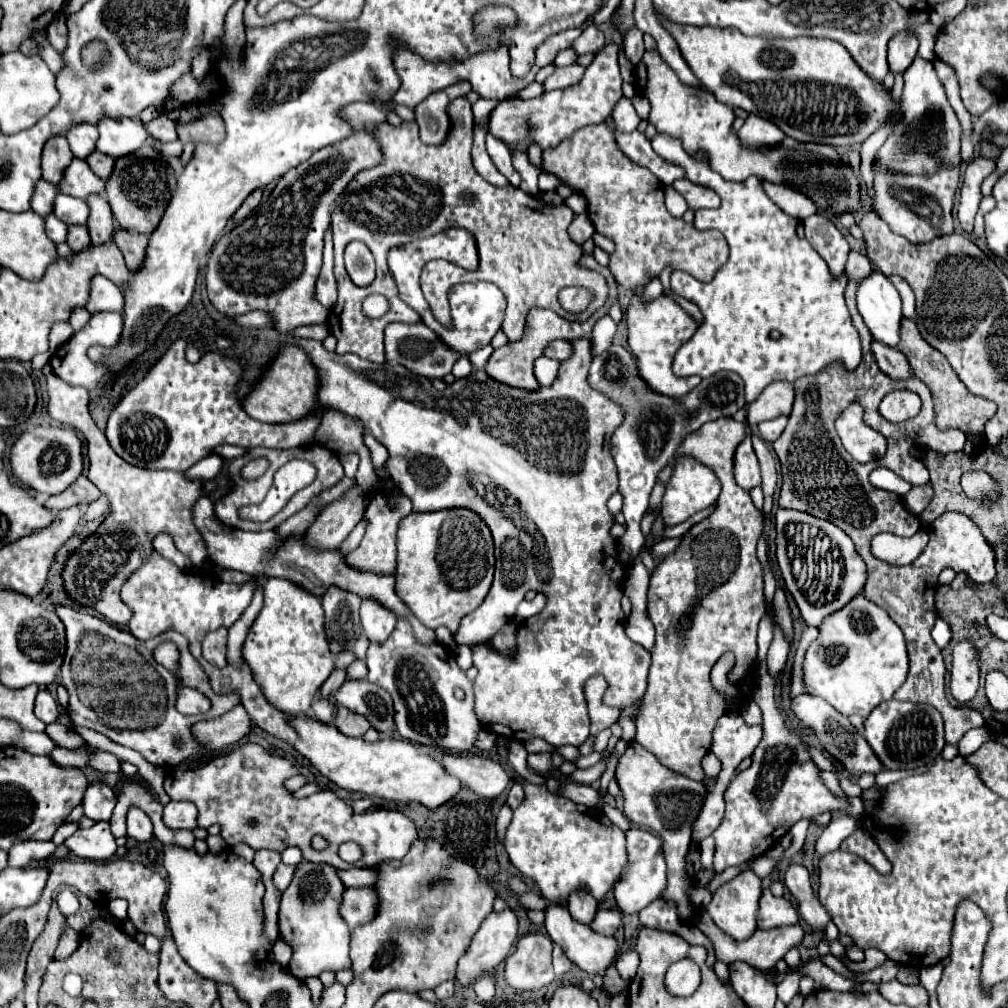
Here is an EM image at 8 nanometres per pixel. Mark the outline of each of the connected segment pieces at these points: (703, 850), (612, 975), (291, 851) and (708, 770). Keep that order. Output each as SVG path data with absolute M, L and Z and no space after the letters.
M708 837L699 843L701 864L703 868L711 869L713 866L713 857L715 852L715 841Z
M611 965L604 977L603 987L609 993L611 997L626 992L628 989L628 983L624 983L620 977L618 977L618 971L615 965Z
M288 847L282 851L282 863L286 865L298 865L302 861L302 851L298 847Z
M706 753L702 757L702 769L706 775L718 775L720 773L720 761L716 759L714 753Z

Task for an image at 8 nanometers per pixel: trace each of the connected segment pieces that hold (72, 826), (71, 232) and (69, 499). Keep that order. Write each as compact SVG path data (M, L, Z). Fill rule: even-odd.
M64 823L64 825L56 831L56 835L54 835L52 841L54 841L56 845L60 845L60 843L62 843L66 837L70 837L76 829L78 829L78 823Z
M68 225L68 241L72 251L80 251L86 245L90 245L90 235L84 225Z
M80 475L66 491L48 497L48 501L44 505L52 511L60 511L70 505L88 505L98 495L100 495L100 491L86 479L86 475Z

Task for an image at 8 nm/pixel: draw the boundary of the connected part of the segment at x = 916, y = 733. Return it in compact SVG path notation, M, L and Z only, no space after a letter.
M884 701L880 703L872 715L864 723L864 737L870 743L872 751L882 759L886 769L916 769L930 761L934 761L944 741L944 721L938 709L932 705L918 705L918 703L904 703L904 701Z

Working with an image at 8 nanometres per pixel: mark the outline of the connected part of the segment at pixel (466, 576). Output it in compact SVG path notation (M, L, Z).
M466 509L410 513L398 527L396 595L428 629L448 627L456 633L464 615L488 595L494 573L494 543L488 527Z

